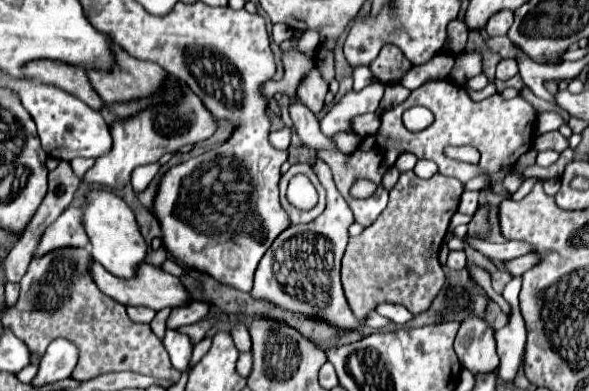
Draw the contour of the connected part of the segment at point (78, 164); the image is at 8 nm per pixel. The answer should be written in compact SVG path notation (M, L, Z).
M77 157L77 159L71 161L71 167L73 167L75 175L77 175L79 179L83 179L83 175L87 173L89 167L93 167L93 163L95 163L95 159L83 159L83 157Z

